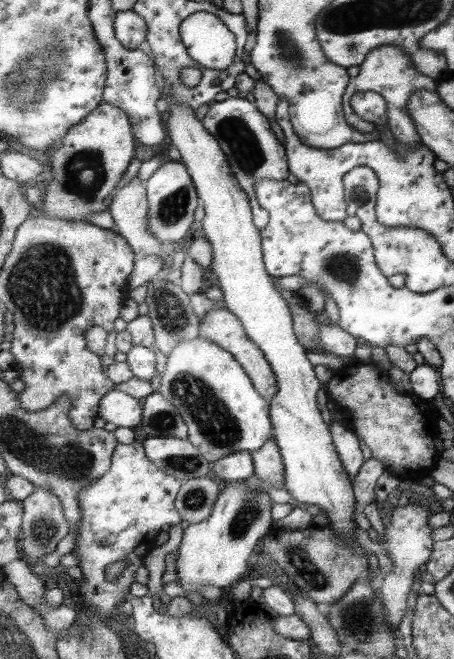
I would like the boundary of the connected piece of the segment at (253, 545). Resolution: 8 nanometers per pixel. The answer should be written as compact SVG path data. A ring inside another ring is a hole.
M257 476L247 482L229 482L215 504L211 518L185 530L185 538L179 548L181 558L177 568L181 586L185 590L195 592L197 588L207 584L219 586L221 590L231 590L237 582L241 582L247 572L249 558L259 552L261 542L275 528L275 504L267 490L261 490L263 484L265 482Z

